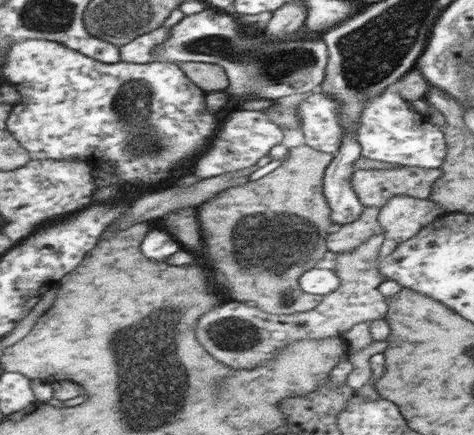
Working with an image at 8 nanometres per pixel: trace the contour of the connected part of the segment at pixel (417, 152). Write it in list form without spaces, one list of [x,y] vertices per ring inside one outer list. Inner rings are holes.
[[[387,87],[383,94],[365,101],[365,109],[361,109],[359,123],[355,127],[355,141],[362,149],[361,155],[371,160],[387,162],[399,166],[439,169],[445,158],[446,138],[443,132],[431,124],[429,116],[423,116],[413,110],[409,102],[405,102],[397,92]]]

